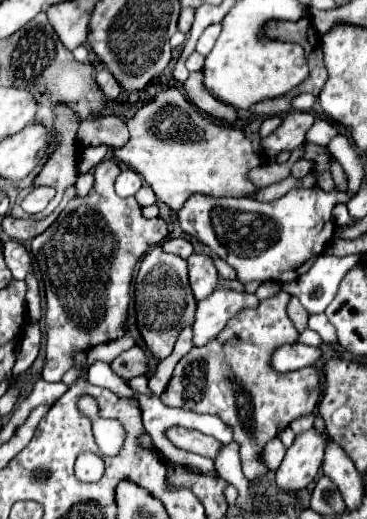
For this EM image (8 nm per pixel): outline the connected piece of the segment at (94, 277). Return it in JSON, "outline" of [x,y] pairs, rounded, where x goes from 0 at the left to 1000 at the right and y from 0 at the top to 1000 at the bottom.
{"outline":[[[275,310],[259,322],[259,360],[237,380],[204,380],[144,426],[144,434],[84,464],[84,487],[95,491],[128,568],[128,684],[117,707],[123,734],[166,734],[172,719],[199,707],[199,684],[215,676],[243,676],[259,665],[313,657],[341,645],[335,626],[346,615],[346,592],[357,580],[357,534],[379,495],[417,472],[439,468],[460,441],[439,418],[395,422],[384,414],[384,395],[368,383],[335,383],[313,372],[313,337],[324,337],[324,318],[313,310]]]}

